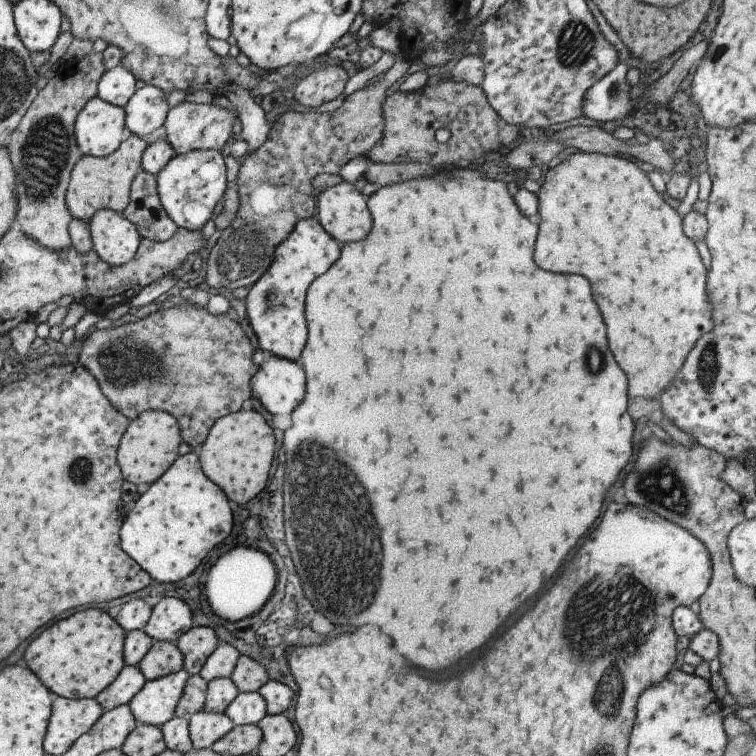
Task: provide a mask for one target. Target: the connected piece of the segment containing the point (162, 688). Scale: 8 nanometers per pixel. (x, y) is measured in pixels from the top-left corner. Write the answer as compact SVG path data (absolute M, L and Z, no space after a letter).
M179 670L173 674L146 681L138 694L127 704L136 724L161 727L175 714L175 706L187 684L187 672Z

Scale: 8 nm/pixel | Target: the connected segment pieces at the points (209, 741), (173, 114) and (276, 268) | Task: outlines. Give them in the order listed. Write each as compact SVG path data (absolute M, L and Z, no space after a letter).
M195 712L187 718L189 739L193 749L210 748L219 738L234 728L224 713Z
M182 100L174 107L167 110L163 130L167 136L170 148L175 150L175 155L185 154L191 150L217 150L220 151L225 142L228 142L232 133L232 125L238 119L238 113L210 104L197 104Z
M315 216L297 222L291 233L286 236L287 240L279 242L279 246L275 246L273 262L271 262L267 271L249 288L249 292L244 298L245 315L261 350L265 350L277 358L297 362L297 358L301 354L301 348L305 346L305 318L303 318L305 290L311 284L311 280L321 276L331 266L331 262L335 262L335 258L339 254L339 246L335 244L333 238L325 233Z

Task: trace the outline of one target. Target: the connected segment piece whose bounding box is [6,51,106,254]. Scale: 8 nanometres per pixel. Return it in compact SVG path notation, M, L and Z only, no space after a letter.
M92 52L83 58L63 61L63 66L56 69L55 76L47 80L47 84L37 92L27 112L23 114L21 122L13 132L6 144L9 162L15 171L15 198L17 198L17 213L15 225L23 232L23 236L35 240L39 246L45 246L47 250L65 252L70 246L68 225L72 220L64 202L64 195L68 186L70 171L75 162L82 156L76 146L74 138L74 121L83 106L96 97L96 86L99 78L106 71L103 66L101 52Z

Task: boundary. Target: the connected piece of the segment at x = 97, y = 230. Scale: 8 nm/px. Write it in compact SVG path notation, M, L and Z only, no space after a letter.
M97 210L88 222L92 250L109 266L127 264L141 240L135 228L113 210Z

